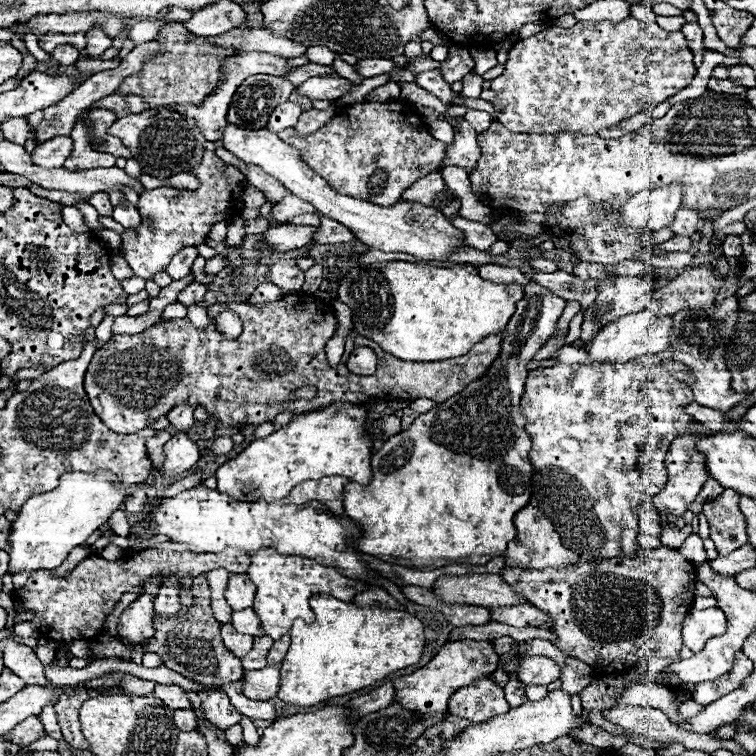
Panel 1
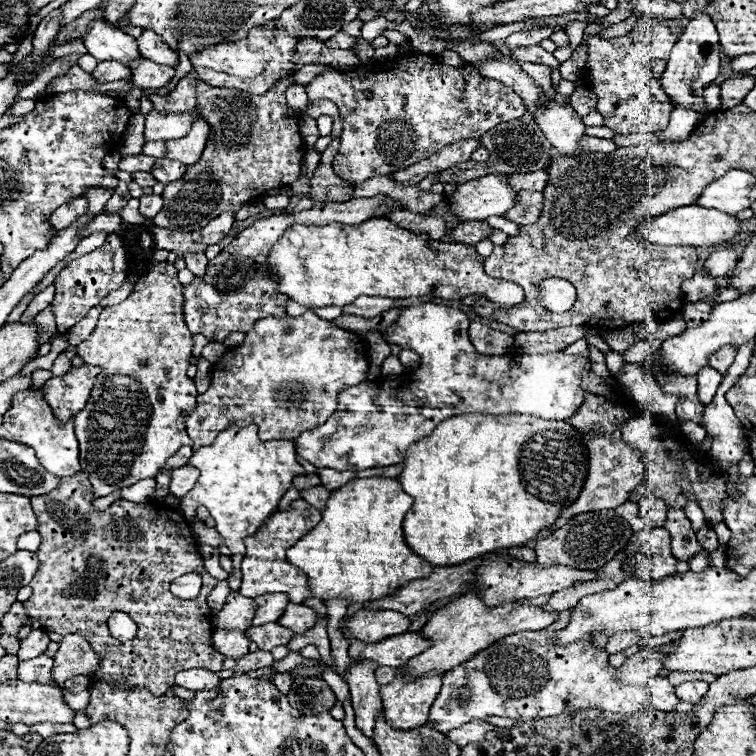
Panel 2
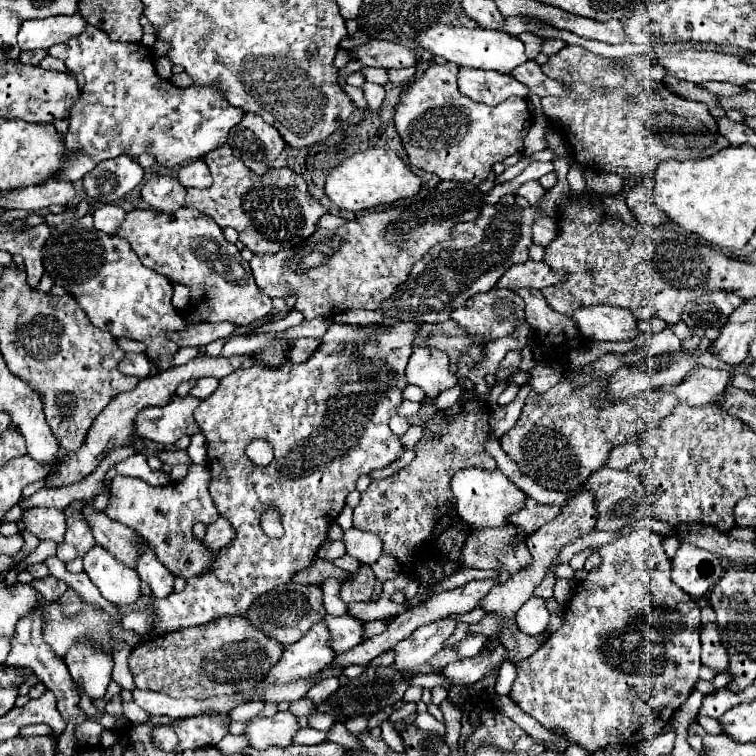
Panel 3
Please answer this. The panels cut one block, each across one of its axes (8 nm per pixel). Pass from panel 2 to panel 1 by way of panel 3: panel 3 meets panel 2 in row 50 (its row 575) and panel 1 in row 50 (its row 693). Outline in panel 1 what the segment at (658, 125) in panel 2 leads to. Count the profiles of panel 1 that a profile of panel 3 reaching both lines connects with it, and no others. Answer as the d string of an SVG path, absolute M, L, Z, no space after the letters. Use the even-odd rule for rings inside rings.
M632 16L622 22L578 22L572 28L552 26L530 38L520 40L508 54L506 70L492 80L492 90L498 94L494 110L498 122L512 132L542 132L554 134L574 130L596 134L602 128L614 126L634 114L652 110L656 104L686 88L696 76L692 50L686 46L684 34L666 32L656 22L648 24Z

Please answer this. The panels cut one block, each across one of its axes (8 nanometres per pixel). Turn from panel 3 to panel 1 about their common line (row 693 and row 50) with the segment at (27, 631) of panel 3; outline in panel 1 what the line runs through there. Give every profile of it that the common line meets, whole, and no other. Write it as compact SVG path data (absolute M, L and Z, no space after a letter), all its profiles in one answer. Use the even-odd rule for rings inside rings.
M60 44L58 48L54 48L52 58L54 58L60 66L72 66L72 64L80 58L80 52L78 52L72 44Z

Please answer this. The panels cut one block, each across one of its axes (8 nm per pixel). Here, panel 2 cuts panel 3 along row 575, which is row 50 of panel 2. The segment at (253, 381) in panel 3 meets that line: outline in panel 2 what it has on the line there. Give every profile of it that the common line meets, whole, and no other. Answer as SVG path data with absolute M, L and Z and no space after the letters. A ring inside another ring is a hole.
M254 28L244 40L230 44L214 44L190 56L192 68L198 72L200 80L214 88L236 88L250 94L264 94L274 80L292 76L294 64L292 54L298 40L280 28Z

